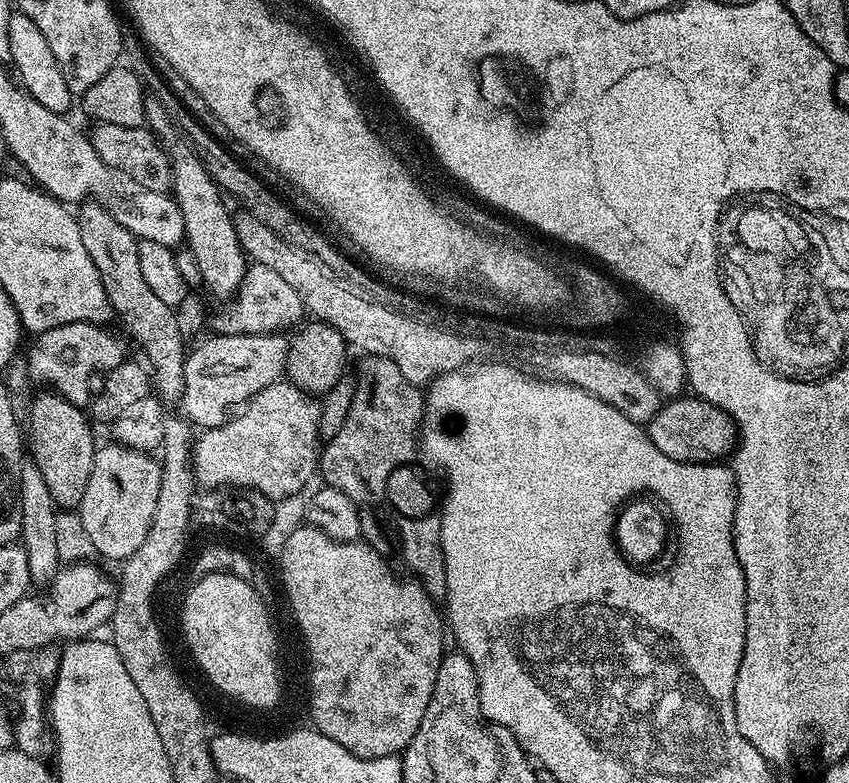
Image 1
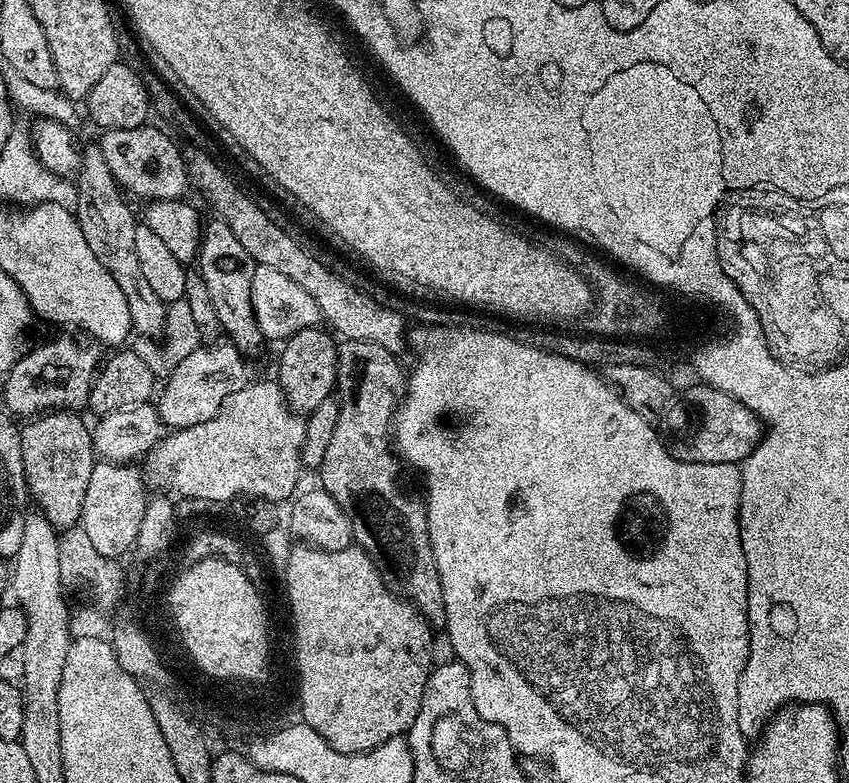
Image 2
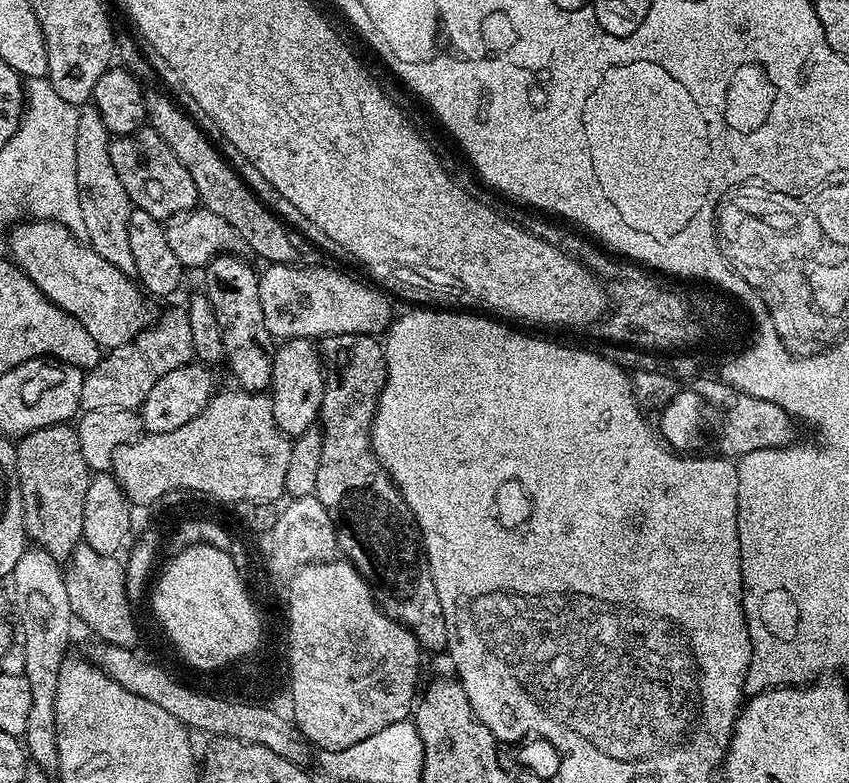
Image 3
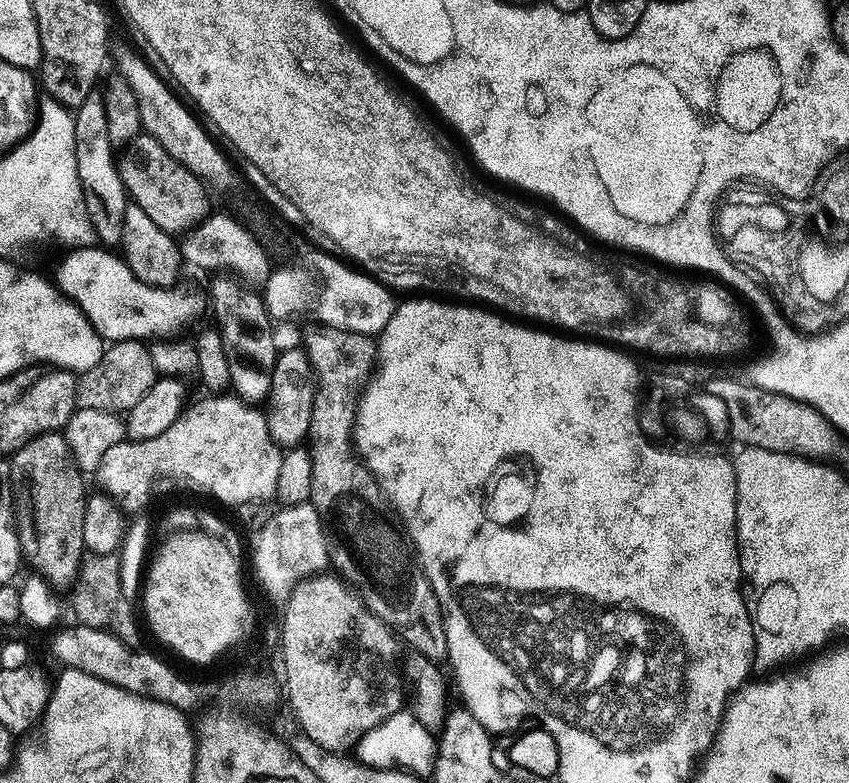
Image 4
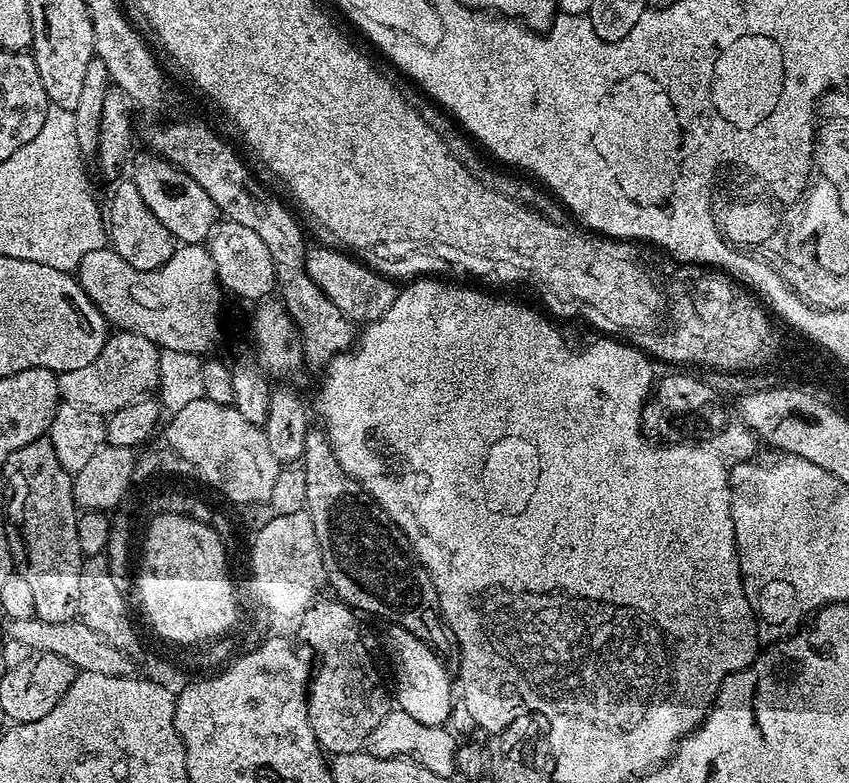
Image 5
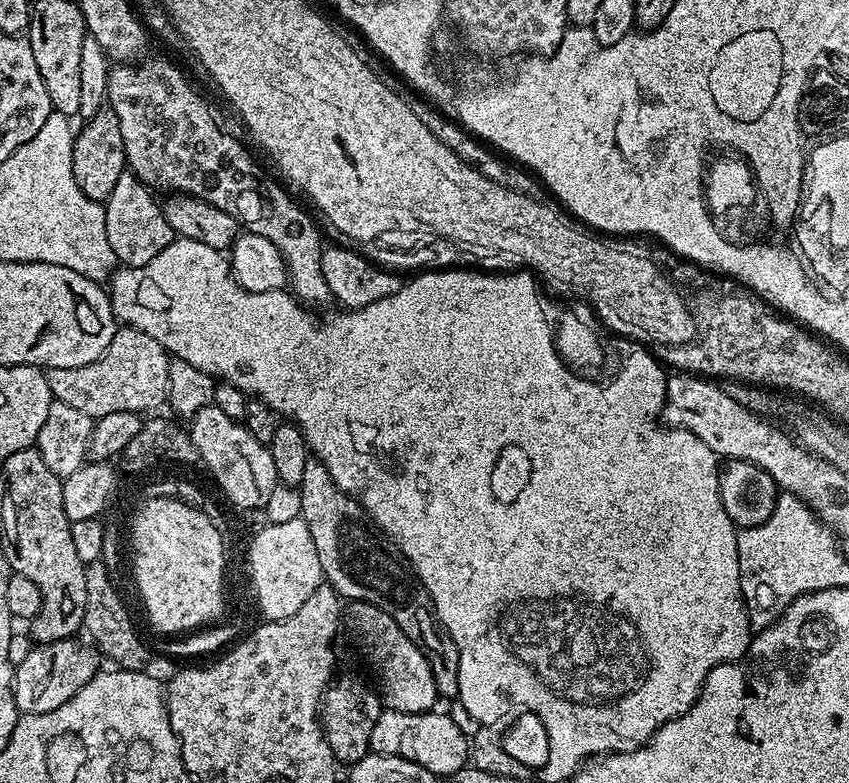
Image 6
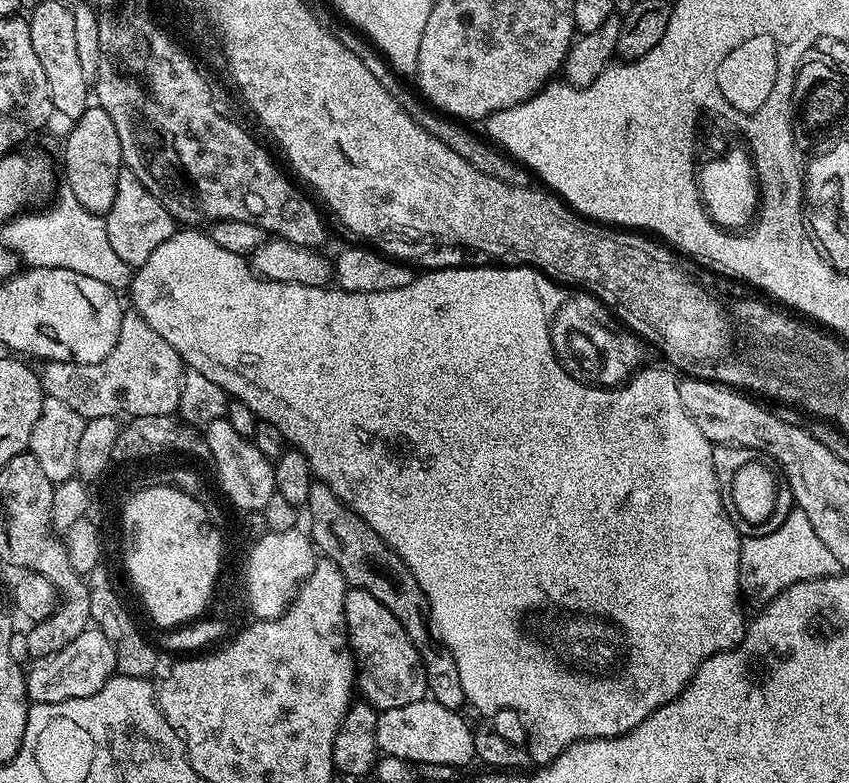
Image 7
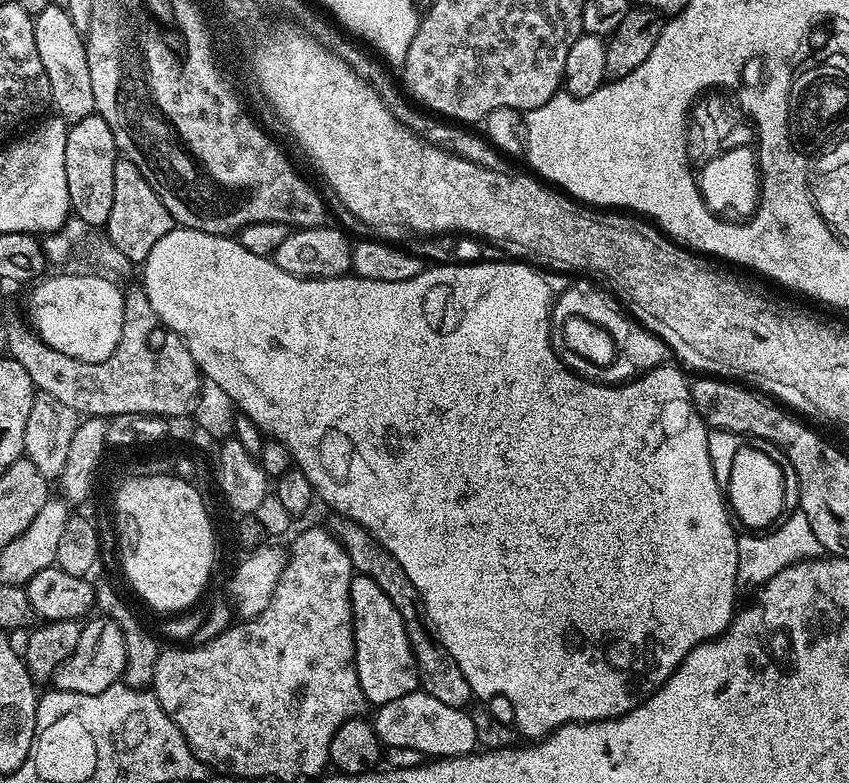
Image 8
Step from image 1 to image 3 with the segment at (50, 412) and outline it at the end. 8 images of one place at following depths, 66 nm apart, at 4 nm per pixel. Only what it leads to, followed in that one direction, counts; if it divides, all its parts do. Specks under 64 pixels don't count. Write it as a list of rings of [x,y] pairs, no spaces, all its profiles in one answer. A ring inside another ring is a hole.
[[[67,423],[39,428],[23,437],[15,449],[27,539],[49,552],[53,560],[67,561],[84,534],[82,510],[90,479],[90,469],[82,458],[75,427]]]

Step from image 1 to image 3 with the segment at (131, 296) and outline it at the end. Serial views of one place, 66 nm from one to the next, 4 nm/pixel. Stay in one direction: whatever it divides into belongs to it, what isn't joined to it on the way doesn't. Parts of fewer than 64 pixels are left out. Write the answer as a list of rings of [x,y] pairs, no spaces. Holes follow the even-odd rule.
[[[89,102],[79,109],[74,133],[74,167],[81,198],[82,221],[85,223],[84,236],[99,256],[106,258],[127,276],[135,277],[136,267],[134,256],[130,254],[128,234],[133,206],[128,201],[126,186],[122,186],[118,173],[114,171],[114,162],[110,162],[110,142],[113,138],[112,133],[106,130],[106,122],[102,122],[102,114],[95,103]]]

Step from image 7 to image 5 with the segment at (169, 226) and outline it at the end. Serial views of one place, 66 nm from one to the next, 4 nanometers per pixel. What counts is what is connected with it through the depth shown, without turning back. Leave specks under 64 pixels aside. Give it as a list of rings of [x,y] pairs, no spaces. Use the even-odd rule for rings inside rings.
[[[131,178],[121,179],[120,182],[112,192],[112,202],[106,206],[107,239],[110,247],[123,260],[130,262],[134,270],[158,270],[176,253],[178,242],[170,234],[170,230],[166,230],[166,226],[162,226],[162,222],[154,218],[150,206],[146,206],[142,194],[138,194],[138,186],[134,186]]]

